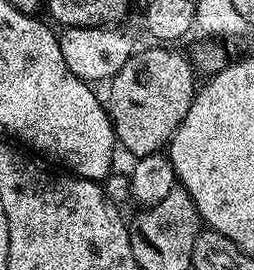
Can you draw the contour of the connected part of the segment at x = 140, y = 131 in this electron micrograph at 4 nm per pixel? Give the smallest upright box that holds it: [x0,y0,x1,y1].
[106,45,198,157]

